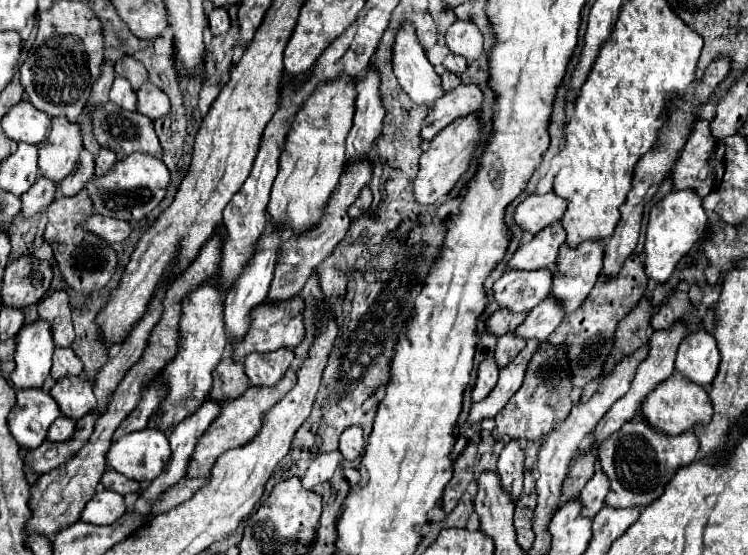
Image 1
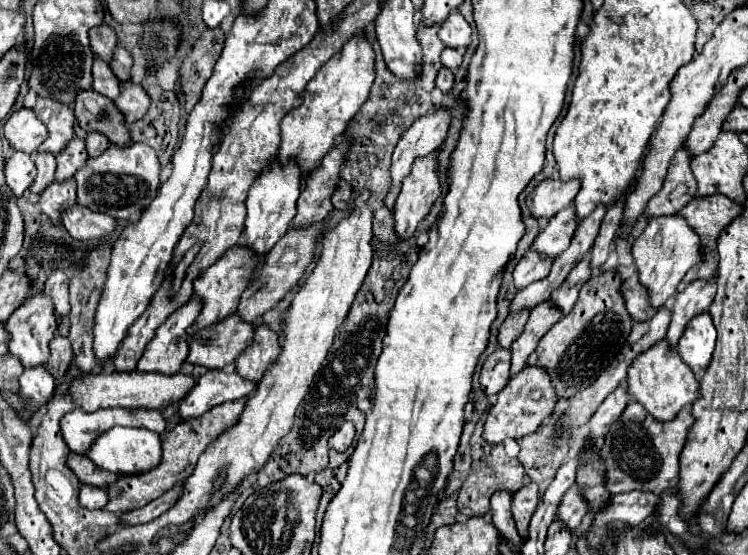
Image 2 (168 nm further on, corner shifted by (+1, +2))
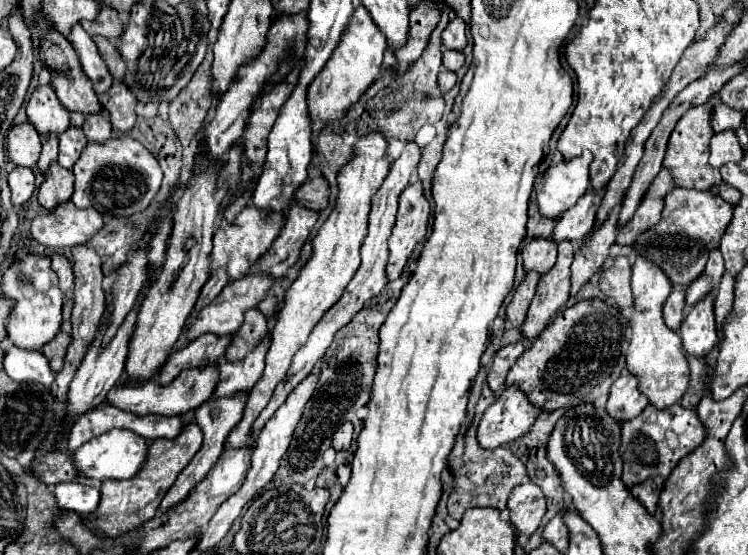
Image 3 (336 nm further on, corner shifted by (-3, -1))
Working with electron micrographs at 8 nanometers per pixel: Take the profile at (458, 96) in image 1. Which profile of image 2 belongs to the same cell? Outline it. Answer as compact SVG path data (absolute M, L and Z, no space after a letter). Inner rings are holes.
M440 107L416 119L412 127L402 135L392 155L392 189L386 195L386 205L390 209L394 207L394 199L398 197L398 187L402 183L402 177L410 173L414 159L428 155L430 151L436 151L444 143L452 117L454 115L448 107Z

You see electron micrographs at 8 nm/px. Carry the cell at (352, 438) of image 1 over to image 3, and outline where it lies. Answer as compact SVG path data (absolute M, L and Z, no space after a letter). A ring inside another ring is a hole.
M344 422L342 426L338 426L338 430L332 436L332 446L336 450L348 450L350 448L350 440L352 440L352 424Z

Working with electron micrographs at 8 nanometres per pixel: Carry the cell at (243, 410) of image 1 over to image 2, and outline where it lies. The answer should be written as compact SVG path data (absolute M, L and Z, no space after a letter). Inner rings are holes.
M242 397L238 401L228 401L228 403L222 403L214 409L210 409L206 415L198 417L198 419L190 419L186 423L178 423L168 435L166 435L166 441L162 441L162 463L142 475L124 475L120 477L116 483L112 483L108 487L108 495L110 495L110 503L104 507L106 511L112 511L112 513L124 513L124 511L130 511L130 509L138 509L138 507L144 507L148 505L150 501L158 499L160 495L164 495L166 491L170 491L174 485L178 483L184 483L196 469L196 463L200 459L200 455L206 451L206 447L216 441L226 429L234 427L246 407L246 401L250 397Z

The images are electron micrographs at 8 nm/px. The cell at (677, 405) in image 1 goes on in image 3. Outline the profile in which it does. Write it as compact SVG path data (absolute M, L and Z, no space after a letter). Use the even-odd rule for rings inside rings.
M636 258L630 282L634 294L634 316L630 320L630 342L626 348L628 370L638 376L642 394L646 394L656 408L668 408L684 396L690 382L690 370L680 336L672 332L662 318L662 304L672 290L672 282L658 266L646 262L644 258Z

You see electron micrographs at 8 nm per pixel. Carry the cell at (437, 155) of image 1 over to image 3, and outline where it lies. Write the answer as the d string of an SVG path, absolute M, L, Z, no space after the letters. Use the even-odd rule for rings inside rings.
M410 184L400 194L400 208L396 214L396 226L388 240L390 258L386 264L386 278L396 280L402 268L410 260L418 242L424 240L428 230L430 204L422 194L422 184Z

